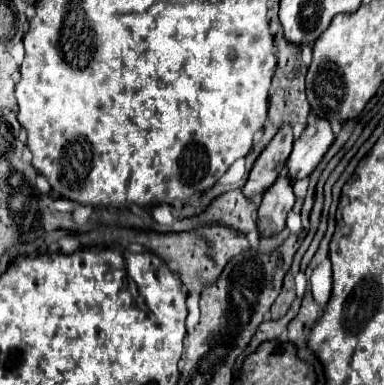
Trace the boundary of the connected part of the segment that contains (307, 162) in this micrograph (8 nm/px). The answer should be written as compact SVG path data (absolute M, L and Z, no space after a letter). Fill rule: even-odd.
M317 117L313 123L309 123L301 137L293 143L293 151L289 155L289 177L293 181L307 177L323 159L333 141L335 135L327 119Z

